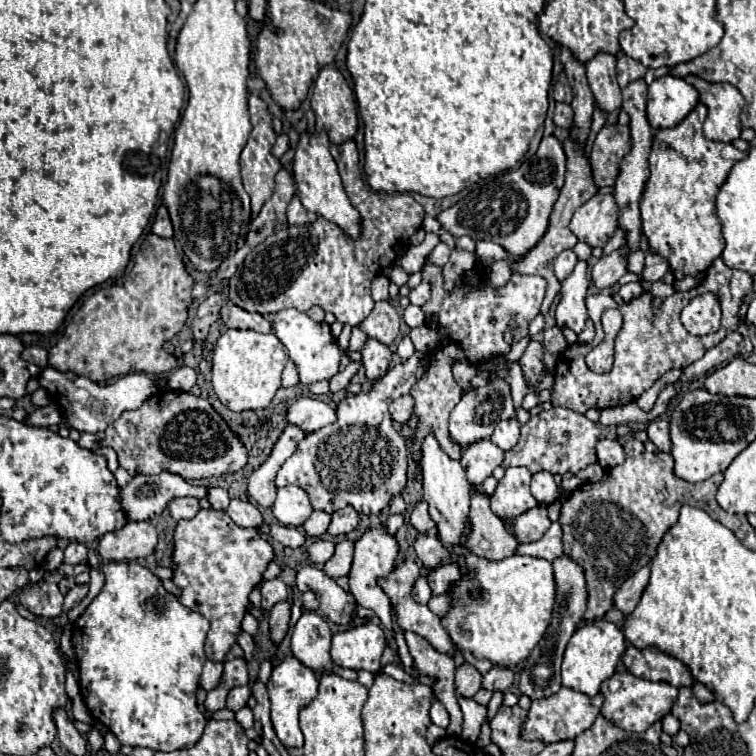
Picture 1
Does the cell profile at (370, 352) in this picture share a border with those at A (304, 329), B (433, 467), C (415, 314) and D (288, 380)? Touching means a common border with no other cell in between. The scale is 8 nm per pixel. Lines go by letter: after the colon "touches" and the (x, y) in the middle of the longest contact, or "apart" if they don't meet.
A: apart
B: apart
C: apart
D: apart

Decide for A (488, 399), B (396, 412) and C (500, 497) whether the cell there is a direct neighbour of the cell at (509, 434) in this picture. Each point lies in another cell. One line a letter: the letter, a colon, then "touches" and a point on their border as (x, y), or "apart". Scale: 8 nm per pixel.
A: touches (497, 424)
B: apart
C: apart

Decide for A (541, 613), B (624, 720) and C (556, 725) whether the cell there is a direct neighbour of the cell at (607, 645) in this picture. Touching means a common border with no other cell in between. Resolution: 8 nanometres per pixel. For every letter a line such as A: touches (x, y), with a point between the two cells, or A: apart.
A: apart
B: touches (606, 679)
C: touches (580, 691)

